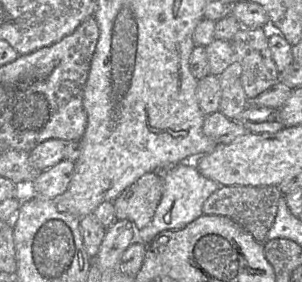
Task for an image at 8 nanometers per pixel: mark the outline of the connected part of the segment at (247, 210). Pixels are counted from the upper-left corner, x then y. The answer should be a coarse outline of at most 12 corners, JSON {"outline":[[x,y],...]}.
{"outline":[[221,186],[204,215],[228,217],[265,243],[277,186]]}

